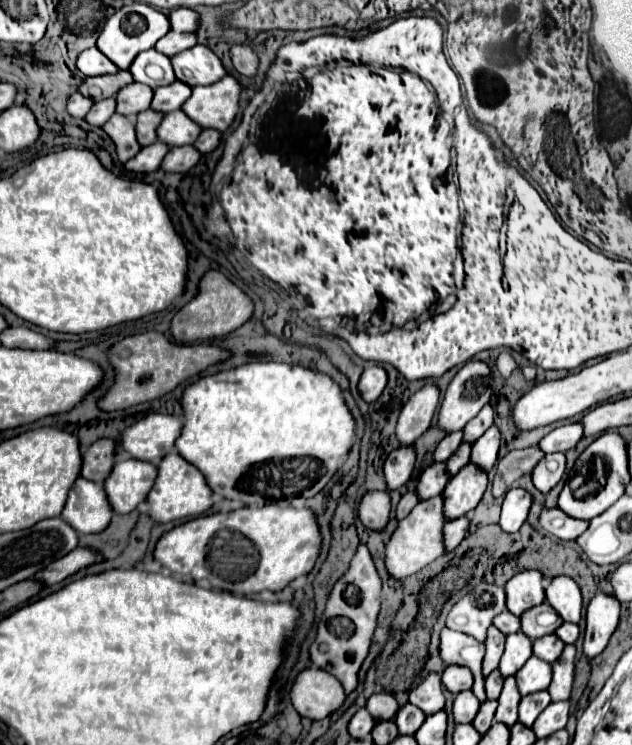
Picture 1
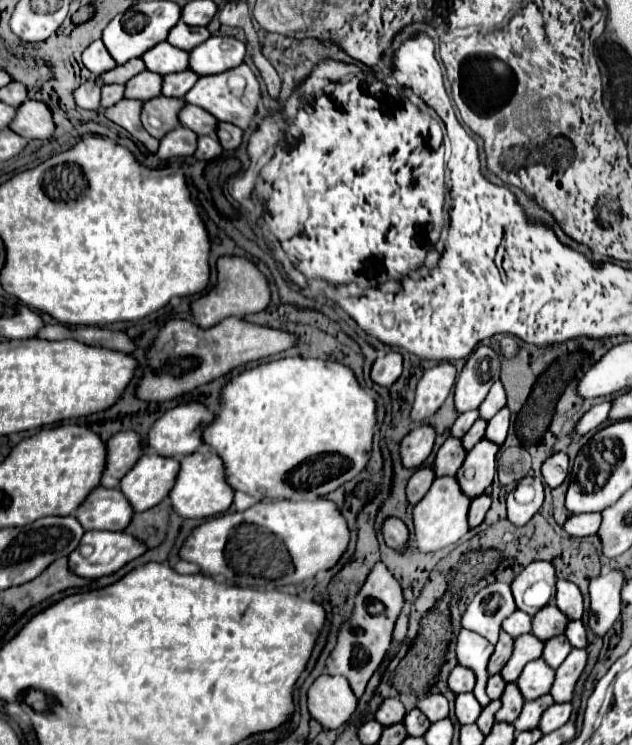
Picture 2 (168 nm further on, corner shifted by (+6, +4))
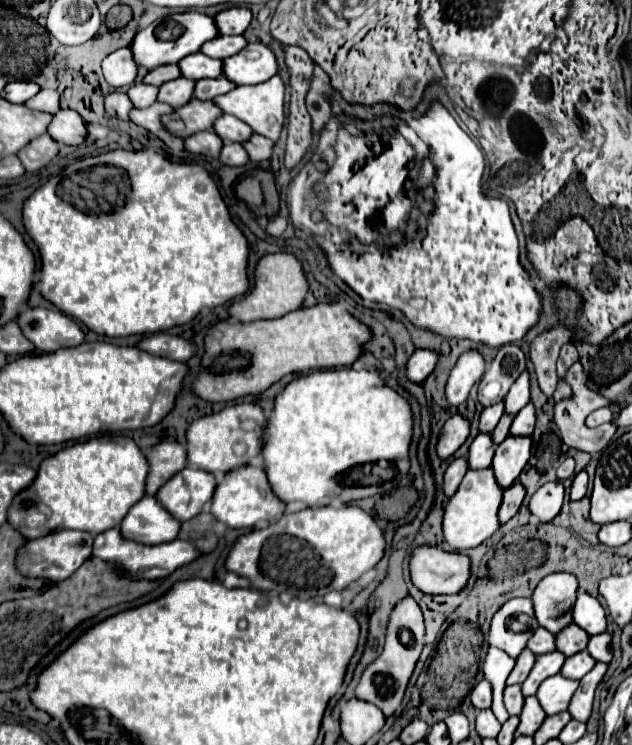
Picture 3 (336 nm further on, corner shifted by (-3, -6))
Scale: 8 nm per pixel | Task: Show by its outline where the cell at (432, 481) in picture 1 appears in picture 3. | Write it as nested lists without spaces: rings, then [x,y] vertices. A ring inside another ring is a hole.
[[[481,432],[473,440],[473,444],[469,448],[469,454],[467,454],[469,456],[469,466],[471,468],[487,468],[487,466],[491,466],[495,448],[497,448],[497,444],[493,442],[493,436],[487,434],[487,432]]]

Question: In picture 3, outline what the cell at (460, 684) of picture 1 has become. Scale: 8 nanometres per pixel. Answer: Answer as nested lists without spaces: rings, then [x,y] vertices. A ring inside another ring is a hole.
[[[481,680],[471,692],[471,702],[477,710],[483,710],[483,708],[491,708],[491,700],[493,700],[491,684],[487,680]]]

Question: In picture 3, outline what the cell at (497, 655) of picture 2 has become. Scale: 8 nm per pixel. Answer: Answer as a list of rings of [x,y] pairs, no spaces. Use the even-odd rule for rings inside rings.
[[[527,648],[527,650],[521,654],[521,658],[517,658],[517,664],[515,664],[513,672],[509,674],[507,684],[521,684],[521,682],[529,676],[531,668],[535,666],[535,660],[537,660],[537,656]]]

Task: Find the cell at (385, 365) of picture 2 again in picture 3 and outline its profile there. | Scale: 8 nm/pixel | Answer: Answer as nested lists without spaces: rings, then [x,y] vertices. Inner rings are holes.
[[[415,350],[407,362],[407,376],[413,382],[423,382],[437,366],[439,354],[435,350]]]

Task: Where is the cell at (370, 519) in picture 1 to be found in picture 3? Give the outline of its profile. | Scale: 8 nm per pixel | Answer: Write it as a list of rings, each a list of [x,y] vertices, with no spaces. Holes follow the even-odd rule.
[[[419,546],[411,554],[411,580],[425,594],[459,594],[471,578],[471,558],[433,546]]]

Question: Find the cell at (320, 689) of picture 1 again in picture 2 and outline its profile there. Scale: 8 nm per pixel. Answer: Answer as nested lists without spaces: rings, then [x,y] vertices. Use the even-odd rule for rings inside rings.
[[[318,676],[308,692],[308,712],[316,718],[324,728],[338,728],[342,726],[352,712],[356,710],[358,698],[350,692],[348,680],[342,676]]]

